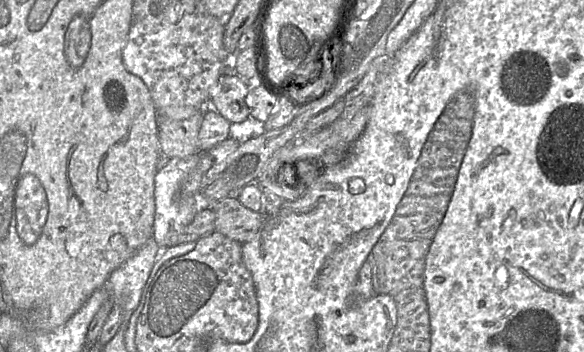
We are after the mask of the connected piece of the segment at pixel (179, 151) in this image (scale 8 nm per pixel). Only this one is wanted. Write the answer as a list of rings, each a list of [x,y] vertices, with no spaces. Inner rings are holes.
[[[204,107],[185,119],[158,116],[158,142],[161,154],[169,158],[185,158],[198,152],[198,132]]]

